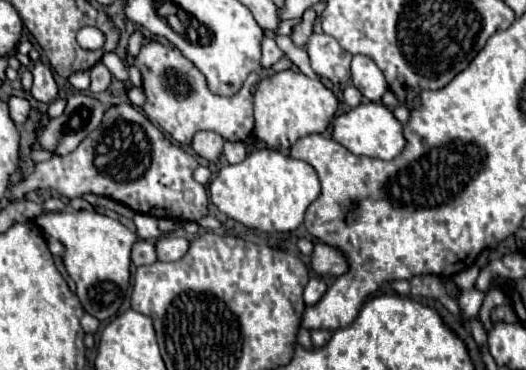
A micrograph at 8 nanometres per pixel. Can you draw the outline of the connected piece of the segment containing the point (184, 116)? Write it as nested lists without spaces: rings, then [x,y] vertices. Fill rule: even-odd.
[[[154,43],[152,47],[140,49],[136,59],[130,59],[142,73],[146,105],[142,107],[148,119],[156,121],[166,133],[170,133],[178,143],[190,145],[196,131],[208,129],[220,133],[226,141],[244,141],[254,129],[252,115],[252,85],[256,85],[258,75],[252,73],[240,93],[232,97],[218,97],[206,87],[204,75],[176,49]]]

